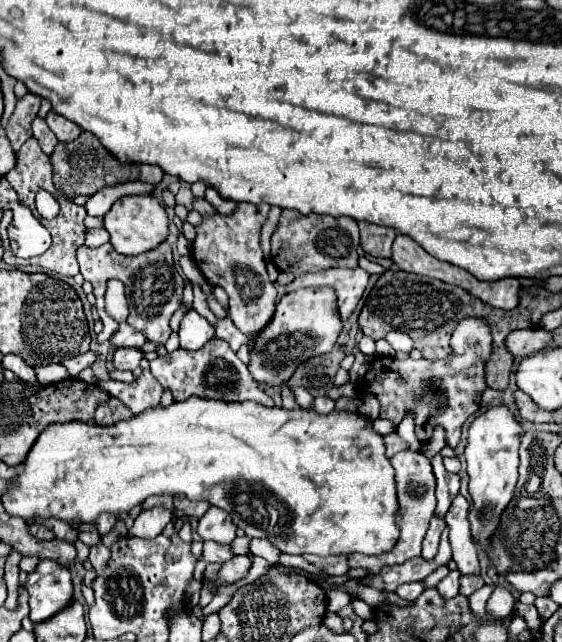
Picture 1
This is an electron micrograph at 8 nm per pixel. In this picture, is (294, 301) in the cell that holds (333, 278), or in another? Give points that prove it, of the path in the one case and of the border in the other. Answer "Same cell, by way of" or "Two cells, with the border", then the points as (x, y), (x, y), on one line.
Two cells, with the border (287, 293), (308, 287), (329, 287), (330, 289), (333, 289), (336, 294), (336, 309), (339, 313), (340, 321), (342, 321), (343, 323)

